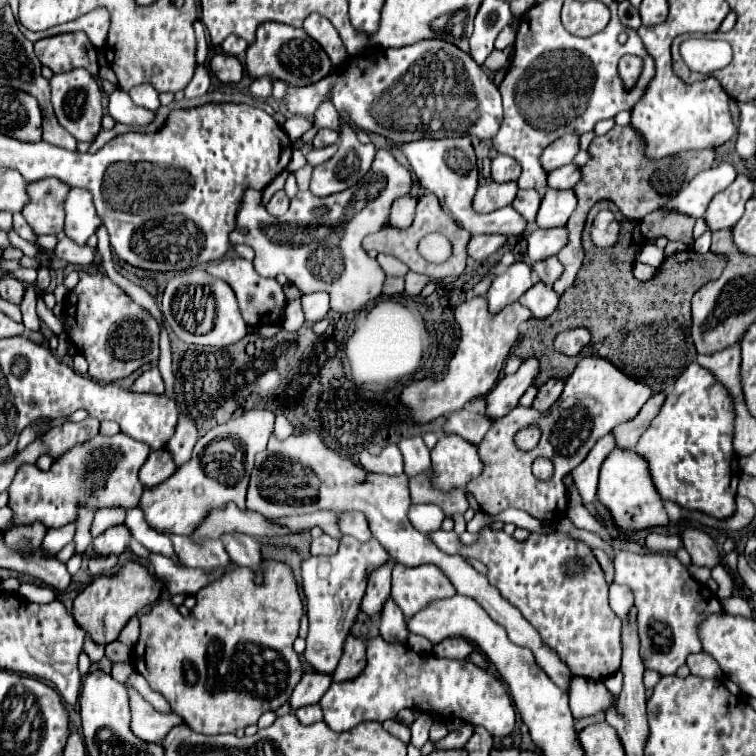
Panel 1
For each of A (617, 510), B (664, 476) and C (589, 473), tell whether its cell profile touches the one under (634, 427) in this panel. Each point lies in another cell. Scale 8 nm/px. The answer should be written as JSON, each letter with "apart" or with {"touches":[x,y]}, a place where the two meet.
{"A":{"touches":[623,449]},"B":{"touches":[651,421]},"C":{"touches":[613,440]}}

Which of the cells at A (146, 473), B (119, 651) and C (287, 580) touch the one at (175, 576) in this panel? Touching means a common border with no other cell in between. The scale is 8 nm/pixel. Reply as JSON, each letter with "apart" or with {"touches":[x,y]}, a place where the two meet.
{"A":"apart","B":"apart","C":{"touches":[209,582]}}

